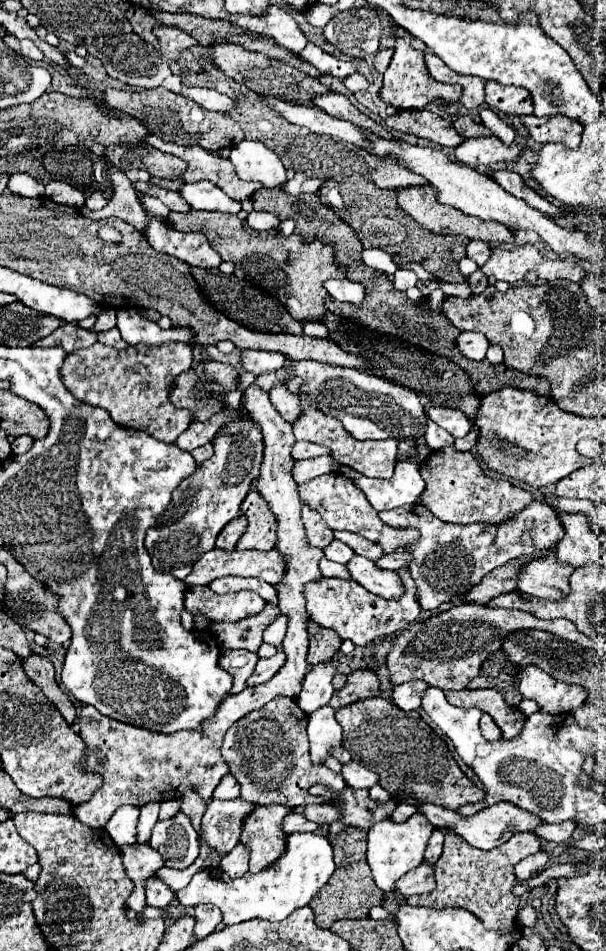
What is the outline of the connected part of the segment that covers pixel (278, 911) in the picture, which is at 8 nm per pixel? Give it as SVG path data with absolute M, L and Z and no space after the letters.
M293 833L287 837L287 853L275 861L275 865L259 871L245 873L239 879L231 879L221 869L199 871L193 875L191 883L177 893L177 899L185 907L195 907L199 903L217 905L223 913L223 923L233 925L247 919L267 919L281 921L287 919L295 909L309 905L309 901L323 889L335 871L333 849L325 835L321 833Z

